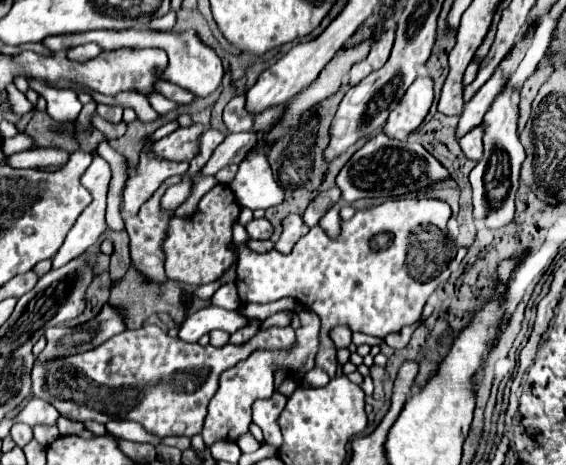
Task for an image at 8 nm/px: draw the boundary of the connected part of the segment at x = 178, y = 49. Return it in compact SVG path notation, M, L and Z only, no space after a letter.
M124 29L124 31L86 31L86 33L76 33L76 35L50 35L48 39L42 39L42 45L48 47L50 51L68 51L76 45L84 43L98 43L102 49L112 51L116 47L158 47L168 53L168 69L162 73L166 81L172 81L198 97L208 97L222 85L224 77L224 67L222 59L206 47L194 31L184 31L184 33L174 33L174 31L148 31L148 29Z

